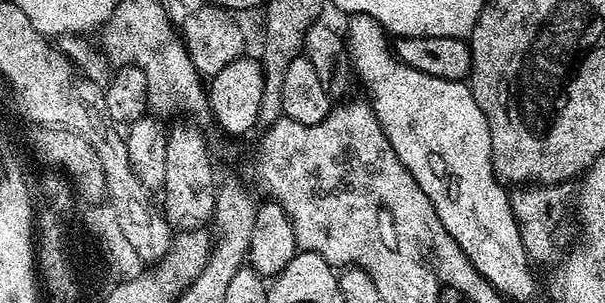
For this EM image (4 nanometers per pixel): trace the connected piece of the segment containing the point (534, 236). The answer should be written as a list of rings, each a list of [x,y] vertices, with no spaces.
[[[521,184],[509,195],[509,203],[517,221],[519,236],[523,240],[523,248],[534,263],[556,264],[570,249],[569,233],[572,230],[574,233],[575,222],[571,217],[571,202],[569,206],[569,188],[565,184]]]

